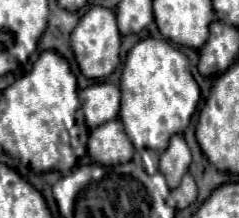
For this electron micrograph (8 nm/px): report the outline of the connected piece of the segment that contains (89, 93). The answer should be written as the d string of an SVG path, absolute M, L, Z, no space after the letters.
M93 84L79 92L79 100L89 128L97 128L119 116L119 88L115 84Z

